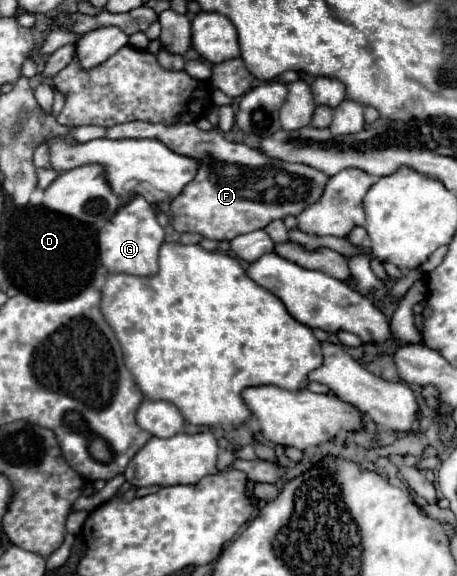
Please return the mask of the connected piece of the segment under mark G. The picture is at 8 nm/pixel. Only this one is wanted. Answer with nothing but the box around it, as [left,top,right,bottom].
[98,196,164,278]

